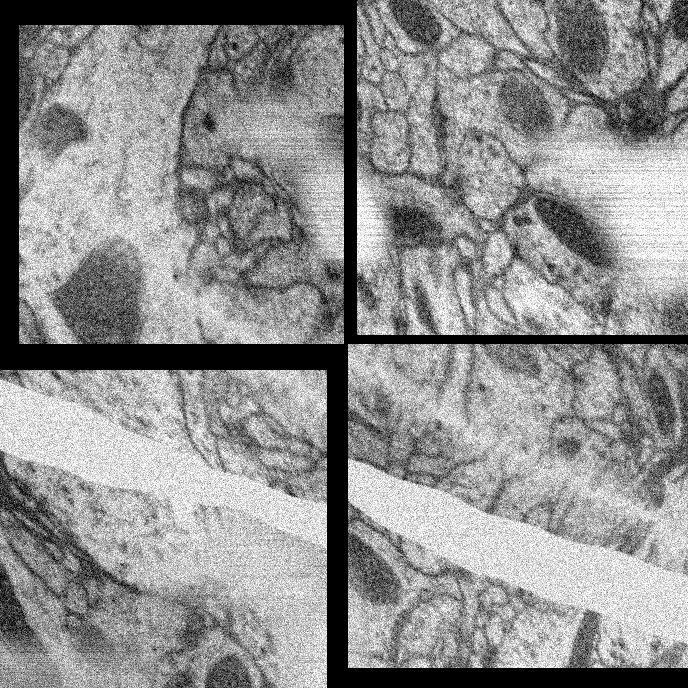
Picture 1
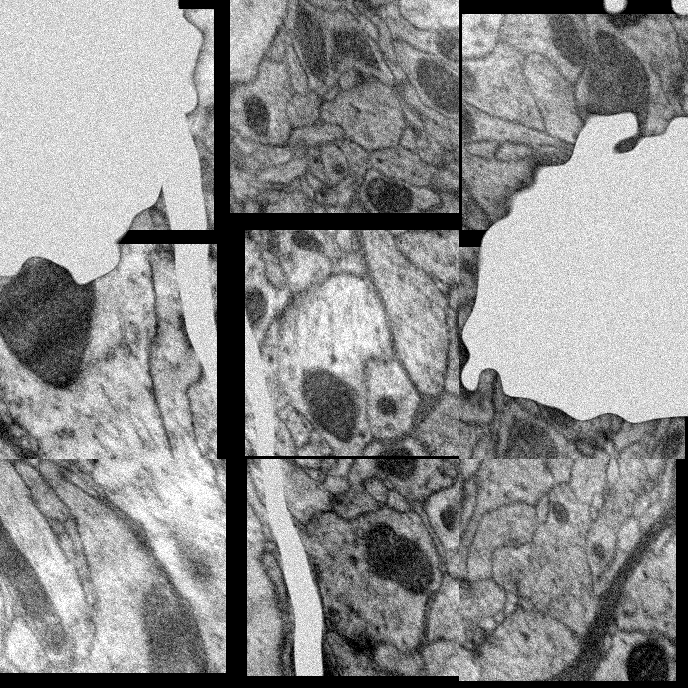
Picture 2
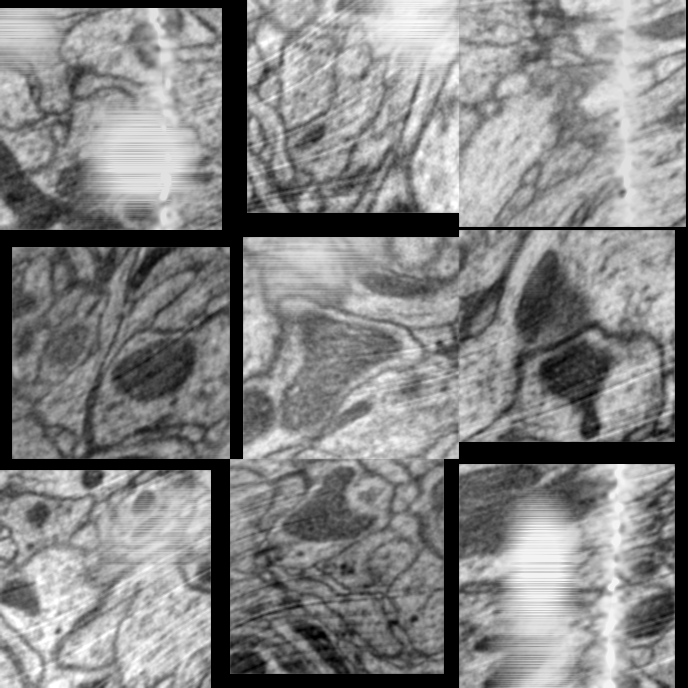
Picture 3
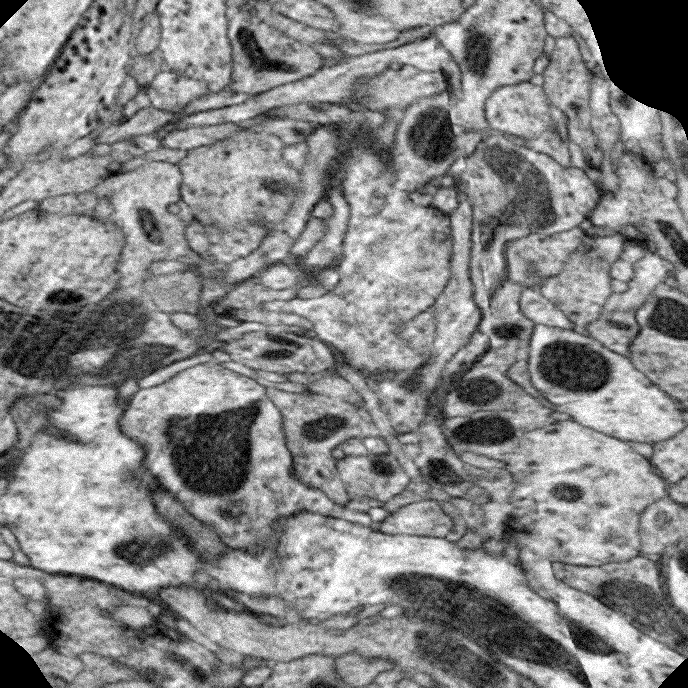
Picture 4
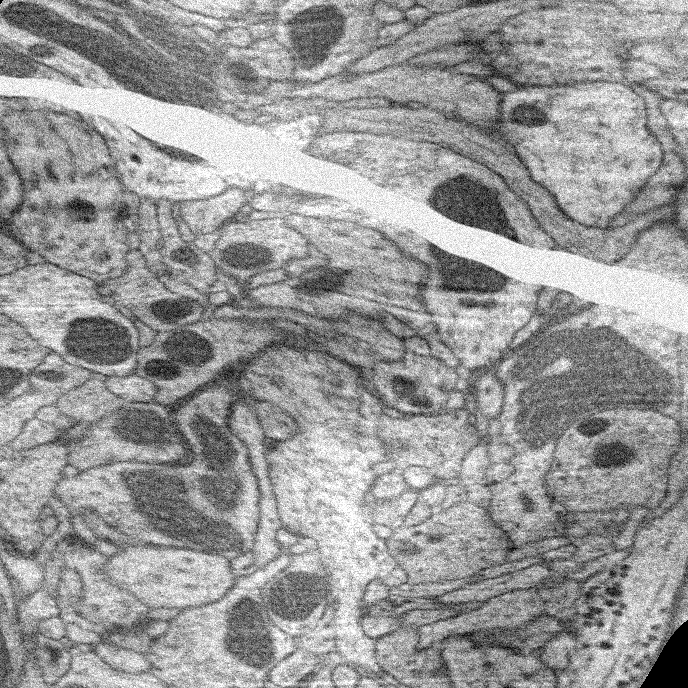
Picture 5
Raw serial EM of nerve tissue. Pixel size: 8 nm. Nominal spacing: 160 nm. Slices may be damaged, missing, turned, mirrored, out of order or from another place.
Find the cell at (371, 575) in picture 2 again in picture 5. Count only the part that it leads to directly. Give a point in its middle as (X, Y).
(75, 206)

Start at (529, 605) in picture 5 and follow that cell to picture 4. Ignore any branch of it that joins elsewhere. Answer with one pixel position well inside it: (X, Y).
(166, 89)

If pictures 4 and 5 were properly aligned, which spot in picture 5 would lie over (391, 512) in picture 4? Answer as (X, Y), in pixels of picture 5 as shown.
(241, 216)

